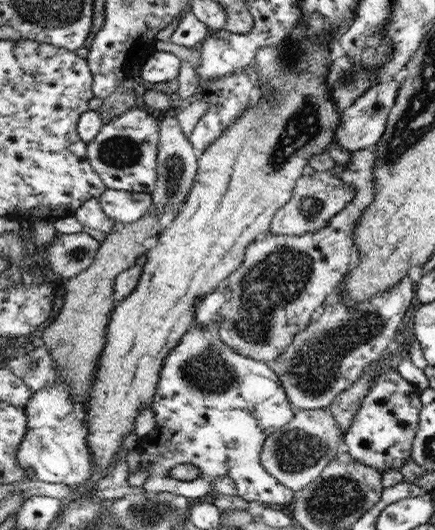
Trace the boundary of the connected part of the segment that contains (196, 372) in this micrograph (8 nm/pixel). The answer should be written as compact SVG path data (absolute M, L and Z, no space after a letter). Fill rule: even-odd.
M193 324L189 328L189 331L181 337L177 347L174 347L173 351L169 353L161 369L160 383L157 384L157 391L153 398L151 408L155 415L154 429L146 436L139 438L139 443L136 448L141 455L140 470L149 472L149 477L143 485L145 491L152 491L154 493L162 493L164 491L192 499L193 501L199 501L200 498L208 495L208 493L212 493L212 490L214 490L212 481L214 481L216 477L230 477L236 485L237 496L247 502L258 501L263 504L275 504L276 506L280 506L289 504L296 497L297 493L278 482L269 471L266 471L264 464L261 462L261 454L265 442L277 429L288 424L289 421L293 419L293 415L296 411L294 405L289 401L284 386L281 384L281 379L273 370L266 366L264 361L256 361L254 358L246 357L244 354L240 354L237 350L232 349L229 345L226 345L217 334L213 334L208 330L208 326ZM177 465L192 465L196 467L200 472L200 477L196 477L196 479L192 479L192 481L178 481L178 479L173 479L169 476L169 472Z

